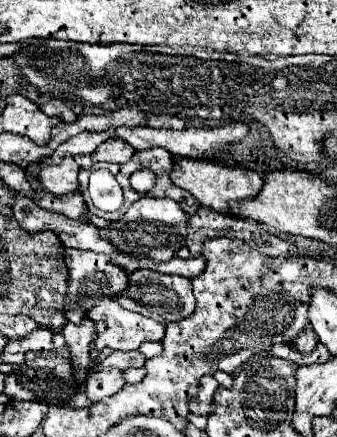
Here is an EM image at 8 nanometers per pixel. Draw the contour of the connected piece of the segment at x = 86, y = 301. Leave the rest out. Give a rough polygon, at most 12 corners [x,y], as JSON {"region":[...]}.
{"region":[[65,250],[65,320],[81,322],[101,298],[129,286],[105,254]]}

